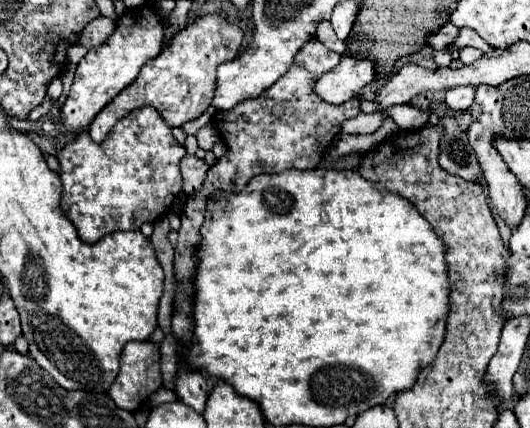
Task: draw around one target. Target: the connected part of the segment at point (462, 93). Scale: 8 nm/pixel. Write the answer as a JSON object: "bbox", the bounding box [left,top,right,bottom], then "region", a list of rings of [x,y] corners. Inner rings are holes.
{"bbox":[445,87,475,111],"region":[[[455,87],[455,89],[447,91],[445,103],[453,111],[467,111],[473,105],[473,99],[475,99],[475,89],[473,87]]]}

